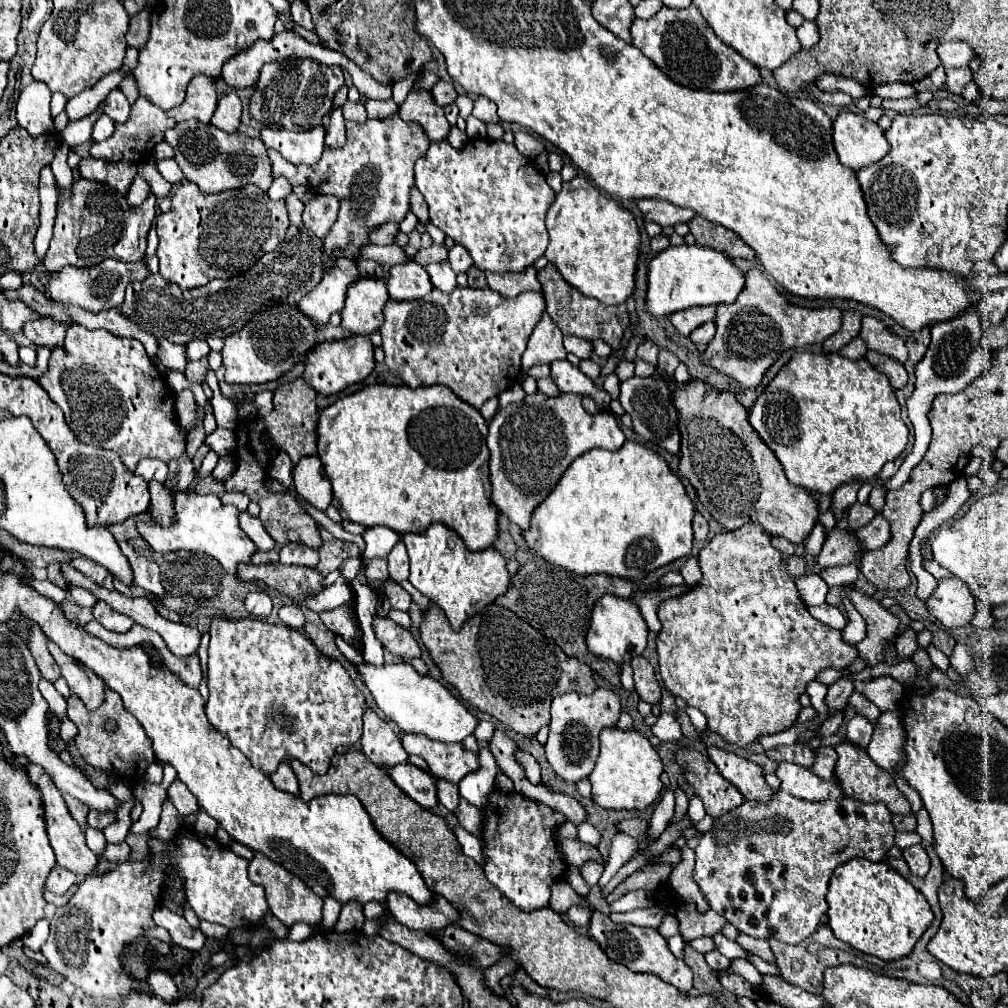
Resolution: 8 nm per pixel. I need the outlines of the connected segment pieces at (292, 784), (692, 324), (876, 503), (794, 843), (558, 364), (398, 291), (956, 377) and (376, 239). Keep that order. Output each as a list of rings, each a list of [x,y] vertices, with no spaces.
[[[280,763],[278,769],[276,769],[274,773],[270,773],[270,779],[272,779],[272,783],[274,783],[278,789],[288,791],[288,793],[292,793],[292,795],[300,795],[300,793],[298,793],[296,775],[292,773],[292,769],[290,769],[288,763]]]
[[[690,307],[686,311],[678,311],[674,315],[670,315],[672,325],[682,333],[682,335],[690,335],[696,327],[700,327],[702,323],[714,321],[716,319],[716,307]]]
[[[878,481],[876,485],[874,485],[874,489],[872,489],[872,493],[870,493],[870,499],[868,499],[868,505],[872,507],[872,509],[876,509],[876,513],[880,513],[880,509],[882,509],[882,505],[884,505],[884,491],[880,491],[882,487],[882,481]]]
[[[776,791],[770,801],[744,801],[734,811],[714,819],[714,827],[702,835],[696,847],[694,881],[706,895],[710,909],[718,911],[740,933],[778,939],[782,943],[798,945],[814,933],[822,915],[828,911],[826,891],[828,879],[840,863],[854,857],[866,857],[870,861],[886,859],[886,851],[894,845],[894,827],[890,823],[890,811],[882,801],[862,803],[856,799],[836,799],[810,803],[796,799],[784,791]]]
[[[554,361],[550,365],[550,377],[558,385],[562,393],[576,393],[576,395],[588,395],[596,402],[600,410],[609,410],[611,398],[607,392],[594,387],[594,383],[570,361]]]
[[[412,261],[404,265],[394,265],[390,269],[386,287],[394,301],[412,301],[432,291],[432,283],[428,279],[426,269]]]
[[[968,307],[966,313],[950,319],[948,323],[934,323],[932,325],[932,341],[928,345],[928,351],[924,353],[924,357],[920,359],[920,363],[916,365],[916,389],[912,393],[912,397],[908,399],[908,415],[910,421],[914,425],[914,447],[908,453],[908,457],[904,459],[904,463],[900,465],[900,469],[896,471],[896,475],[892,475],[888,481],[884,481],[884,489],[892,491],[898,489],[906,483],[906,479],[910,477],[912,467],[922,461],[928,443],[930,443],[930,423],[928,423],[928,411],[930,405],[934,401],[934,397],[938,393],[960,393],[970,381],[974,381],[982,371],[986,371],[992,361],[994,361],[994,353],[990,353],[988,349],[984,349],[982,345],[982,337],[984,337],[984,325],[980,319],[980,307]]]
[[[382,223],[374,229],[370,229],[370,243],[378,243],[378,245],[390,245],[394,243],[394,237],[398,233],[398,223]]]

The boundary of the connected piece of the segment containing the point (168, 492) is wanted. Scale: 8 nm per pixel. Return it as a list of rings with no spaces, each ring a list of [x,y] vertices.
[[[174,471],[164,483],[148,483],[150,507],[148,515],[152,523],[162,523],[162,527],[174,523],[174,491],[178,483],[178,471]]]

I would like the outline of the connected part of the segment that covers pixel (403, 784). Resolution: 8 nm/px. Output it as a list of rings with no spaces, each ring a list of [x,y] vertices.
[[[402,763],[396,767],[384,767],[384,769],[392,777],[392,781],[424,809],[432,809],[438,805],[436,779],[428,771],[412,763]]]

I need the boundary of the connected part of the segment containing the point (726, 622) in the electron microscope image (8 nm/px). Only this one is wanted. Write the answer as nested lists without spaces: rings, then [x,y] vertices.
[[[748,523],[740,529],[712,537],[698,555],[702,581],[680,597],[664,599],[658,609],[662,631],[656,637],[656,653],[666,689],[672,695],[682,697],[690,707],[700,709],[708,717],[708,729],[726,743],[738,747],[752,745],[762,735],[792,727],[802,709],[798,697],[806,691],[808,681],[828,667],[846,669],[858,657],[856,645],[846,643],[842,631],[834,631],[834,627],[808,613],[806,603],[798,595],[796,579],[822,573],[834,565],[858,561],[860,555],[860,543],[846,531],[830,531],[814,561],[806,561],[798,555],[784,561],[782,551],[770,543],[770,537],[758,523]]]

